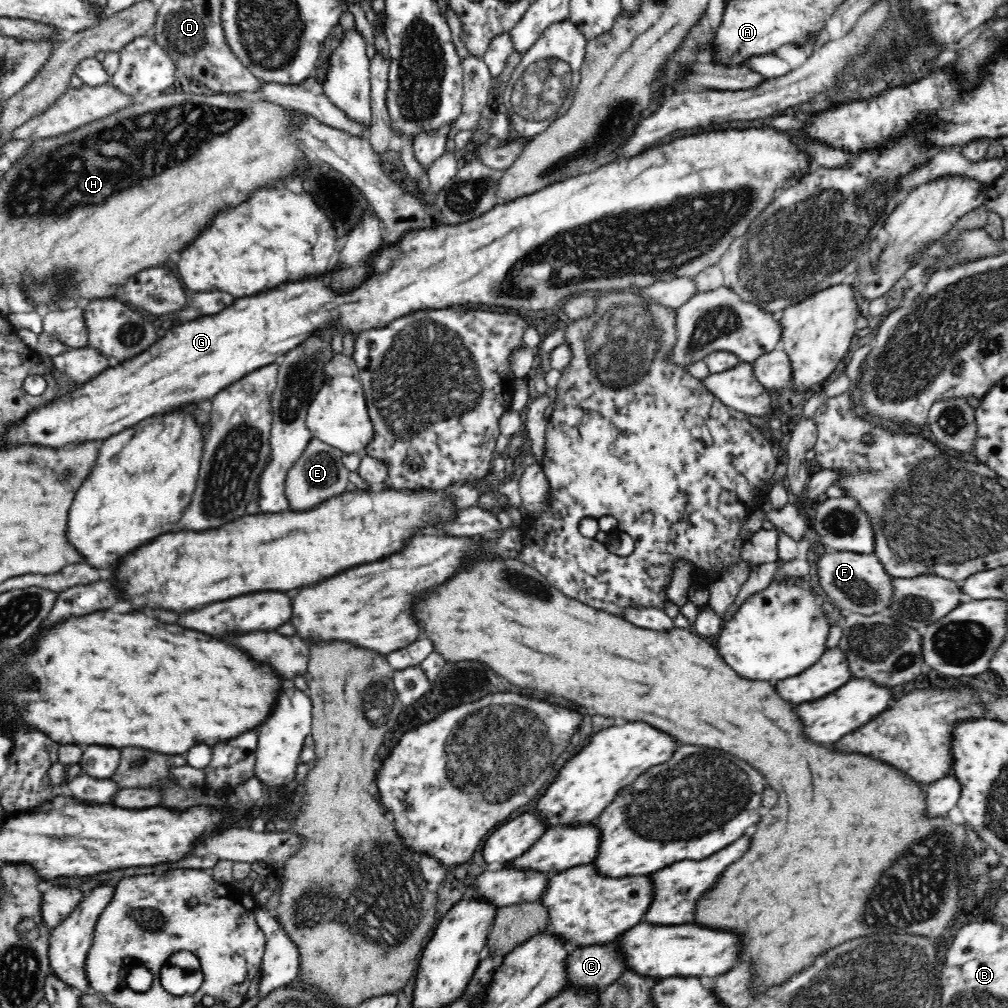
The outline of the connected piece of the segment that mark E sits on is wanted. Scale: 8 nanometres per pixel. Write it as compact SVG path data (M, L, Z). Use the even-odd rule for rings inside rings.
M312 438L301 457L286 471L284 480L284 494L290 510L302 512L312 510L331 496L346 490L350 472L342 465L341 456L344 454L337 448Z

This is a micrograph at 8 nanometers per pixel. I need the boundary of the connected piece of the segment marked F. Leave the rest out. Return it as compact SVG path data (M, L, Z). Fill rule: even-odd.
M831 551L825 553L818 563L820 586L827 600L835 604L845 614L860 613L872 616L890 609L894 596L893 576L886 572L884 564L876 553Z

